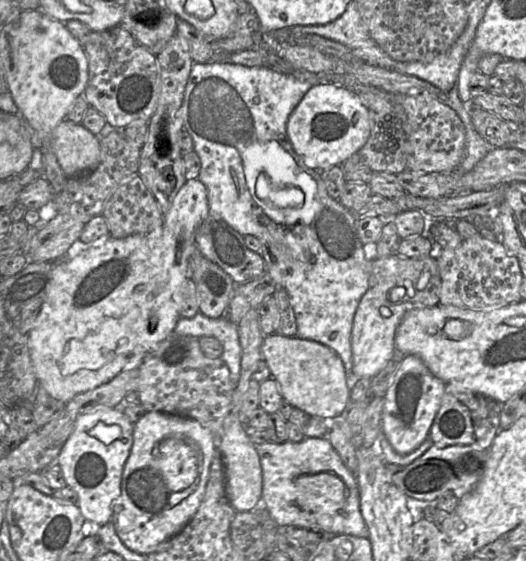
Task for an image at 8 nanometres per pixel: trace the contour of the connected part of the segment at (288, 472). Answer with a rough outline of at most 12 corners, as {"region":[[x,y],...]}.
{"region":[[327,437],[255,447],[278,527],[369,538]]}

